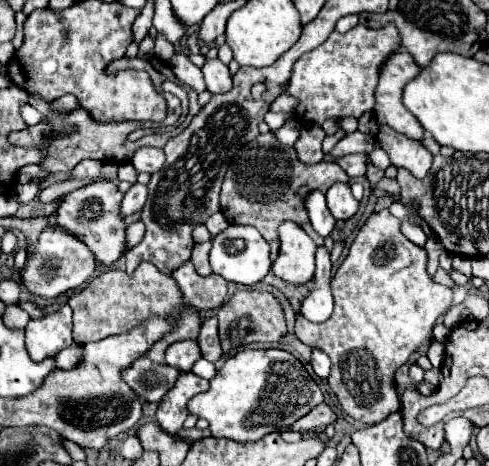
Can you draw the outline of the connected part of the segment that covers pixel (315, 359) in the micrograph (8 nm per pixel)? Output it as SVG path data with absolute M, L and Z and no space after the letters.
M312 350L310 364L312 364L314 372L320 378L328 378L328 374L330 374L330 358L328 358L328 354L324 354L322 350Z

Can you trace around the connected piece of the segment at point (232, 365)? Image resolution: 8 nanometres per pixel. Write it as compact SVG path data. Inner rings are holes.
M240 350L230 356L210 380L210 388L188 402L188 412L210 422L216 438L256 442L270 432L280 432L324 402L324 394L304 364L284 350Z

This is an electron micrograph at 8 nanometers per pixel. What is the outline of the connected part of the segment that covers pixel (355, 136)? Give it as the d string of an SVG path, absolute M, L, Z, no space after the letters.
M352 132L352 134L346 134L336 146L334 150L330 152L332 156L346 156L346 154L358 154L358 152L366 152L370 154L372 150L376 148L374 144L374 138L370 134L364 134L364 132Z

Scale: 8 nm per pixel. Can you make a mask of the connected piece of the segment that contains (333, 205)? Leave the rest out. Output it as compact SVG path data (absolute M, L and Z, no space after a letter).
M344 182L332 184L332 188L328 188L326 202L328 202L332 216L338 218L338 220L352 218L358 210L358 200L352 196L350 184L344 184Z

